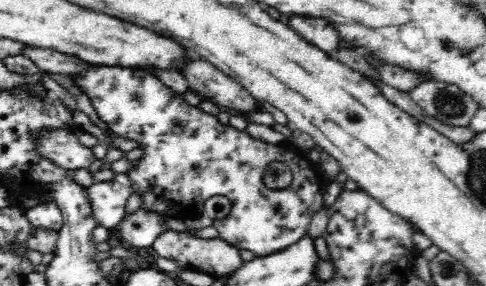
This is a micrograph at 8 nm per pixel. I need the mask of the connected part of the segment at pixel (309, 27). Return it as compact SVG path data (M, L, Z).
M293 16L289 18L289 26L303 36L307 43L323 50L323 52L330 53L339 46L339 38L337 32L323 22L323 18L303 18L303 16Z

